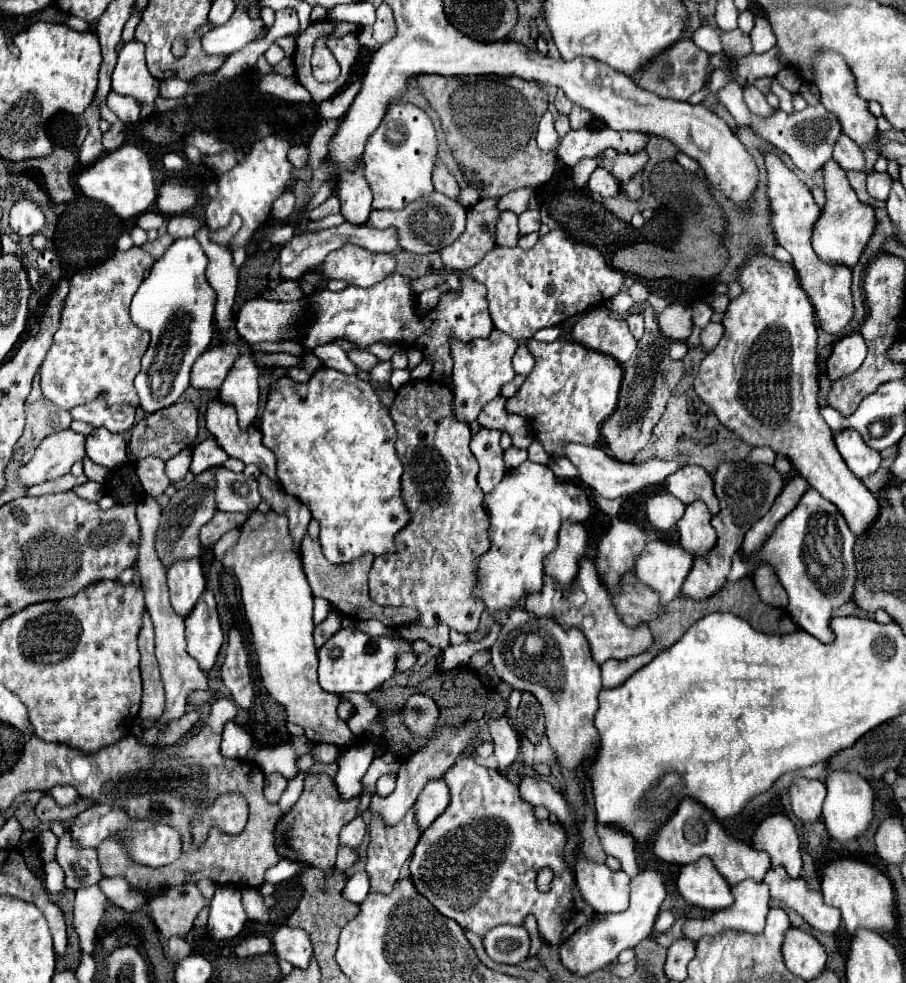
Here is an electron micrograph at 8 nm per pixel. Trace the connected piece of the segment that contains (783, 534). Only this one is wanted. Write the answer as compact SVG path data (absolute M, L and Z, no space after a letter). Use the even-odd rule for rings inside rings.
M807 489L799 499L795 511L791 511L783 519L783 523L777 525L777 533L771 535L771 541L767 541L767 545L755 557L751 557L749 563L743 563L737 555L737 563L733 563L731 573L727 575L727 583L755 571L753 583L765 603L783 609L787 607L789 615L797 619L795 623L803 631L811 633L823 643L831 643L835 639L835 633L831 629L833 613L841 605L851 603L855 595L855 583L859 573L855 565L853 547L855 547L855 537L849 531L837 507L825 501L823 497L819 497L815 489ZM761 561L769 561L775 569L769 563L761 563Z

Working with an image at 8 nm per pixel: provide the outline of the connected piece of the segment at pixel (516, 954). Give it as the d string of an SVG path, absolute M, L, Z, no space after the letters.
M499 925L483 939L487 955L497 963L517 965L529 957L529 933L521 925Z

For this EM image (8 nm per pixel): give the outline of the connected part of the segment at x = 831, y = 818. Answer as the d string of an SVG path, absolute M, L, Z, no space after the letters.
M835 773L835 777L831 777L831 781L825 783L827 783L827 797L823 803L823 821L827 825L829 835L841 843L865 835L865 831L873 821L875 793L871 785L863 781L863 777L855 777L853 773Z

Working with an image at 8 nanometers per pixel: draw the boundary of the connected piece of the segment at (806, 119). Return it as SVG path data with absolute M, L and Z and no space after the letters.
M727 83L721 91L719 91L719 101L731 111L731 115L735 117L737 125L743 125L749 129L753 129L761 139L769 141L771 145L775 145L779 151L787 153L793 161L793 165L807 177L813 177L815 173L823 171L825 163L831 159L831 149L833 149L833 141L837 141L837 137L841 135L839 123L835 121L835 115L829 113L821 103L817 105L807 105L805 111L795 111L795 113L785 113L781 109L775 109L771 115L763 117L763 115L755 115L749 111L749 107L743 101L743 91L735 85L735 83Z

